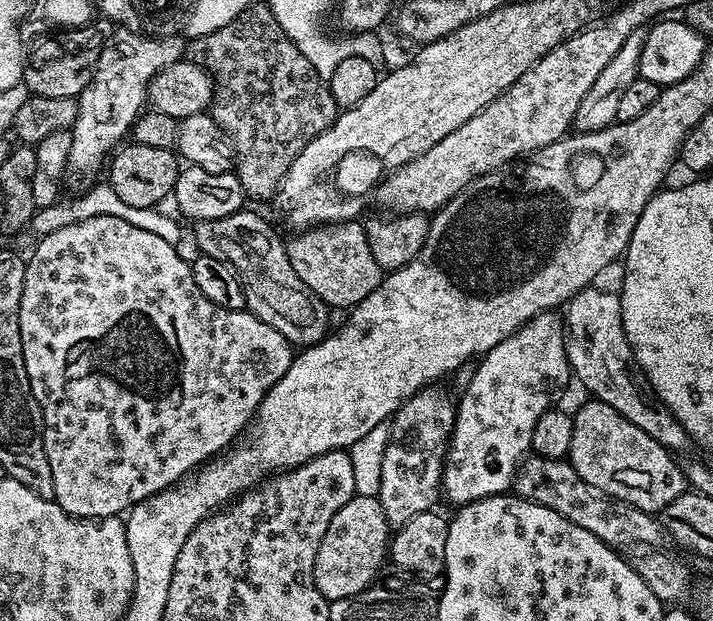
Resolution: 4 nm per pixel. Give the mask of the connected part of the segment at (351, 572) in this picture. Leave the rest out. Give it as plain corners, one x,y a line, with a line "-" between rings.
354,495
350,498
350,502
346,502
346,506
342,506
342,510
338,510
338,514
334,514
334,518
330,518
330,526
326,526
326,534
322,534
322,542
318,546
318,554
314,558
314,582
329,602
356,596
372,587
374,581
379,577
376,575
379,574
384,560
386,564
389,552
390,525
379,499
375,496

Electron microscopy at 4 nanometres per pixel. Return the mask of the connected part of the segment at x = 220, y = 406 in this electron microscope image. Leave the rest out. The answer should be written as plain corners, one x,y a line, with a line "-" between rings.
86,218
82,222
62,226
39,237
35,242
36,249
33,250
32,257
27,257
24,265
18,326
22,334
22,358
26,362
30,390
34,390
34,398
44,415
44,449
50,462
50,474
54,478
54,499
62,506
62,510
72,516
120,516
138,502
158,494
164,488
172,487
189,474
195,473
205,462
223,453
252,423
266,394
278,382
278,378
286,374
294,348
285,336
274,330
274,326
266,326
266,322
262,322
252,312
235,312
210,302
210,298
206,298
206,294
198,290
192,265
187,259
184,261
180,257
181,249
177,245
166,242
166,238
158,238
158,234
150,234
150,230
138,230
138,226
130,226
130,222
122,218

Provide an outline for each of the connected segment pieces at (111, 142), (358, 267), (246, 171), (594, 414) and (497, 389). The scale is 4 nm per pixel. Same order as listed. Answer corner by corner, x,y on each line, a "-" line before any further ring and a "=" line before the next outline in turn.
163,38
144,42
137,52
101,51
91,82
86,86
86,90
80,92
76,100
78,114
74,123
70,125
72,141
68,163
69,177
92,176
100,167
105,167
114,149
131,133
132,125
140,119
148,98
149,82
162,68
181,59
185,52
186,48
176,48
176,44
=
346,220
342,224
309,228
293,236
296,237
286,244
290,266
294,266
298,278
302,278
329,309
350,310
379,286
382,269
374,262
363,223
=
253,2
246,11
238,14
238,18
234,18
234,22
226,22
226,26
214,30
214,34
191,41
190,58
211,74
216,85
210,115
234,149
234,171
242,182
245,197
271,201
294,158
298,158
300,151
337,118
338,109
327,83
321,80
314,66
306,62
306,54
290,42
264,2
=
588,398
574,412
572,425
574,438
570,463
574,470
578,470
578,478
600,492
610,494
643,512
660,514
686,491
684,469
679,463
676,465
677,457
654,442
646,430
638,430
634,422
622,418
614,406
=
555,311
536,316
510,338
506,338
494,350
490,350
475,365
476,373
470,386
459,393
456,404
456,425
452,427
452,439
448,455
444,457
443,495
453,506
472,504
475,500
507,493
513,487
522,461
529,455
534,426
542,414
555,409
564,396
568,383
573,383
572,367
568,365
566,324
556,317

